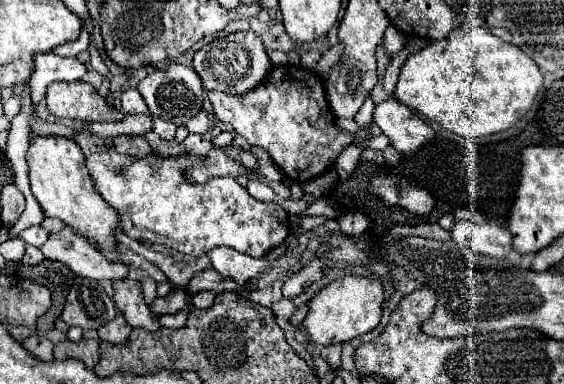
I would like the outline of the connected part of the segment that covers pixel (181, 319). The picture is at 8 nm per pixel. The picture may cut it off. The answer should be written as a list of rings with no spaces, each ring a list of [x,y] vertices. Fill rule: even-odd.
[[[191,305],[175,315],[163,315],[159,321],[161,321],[161,327],[167,327],[167,329],[181,329],[185,327],[185,321],[187,321],[187,315],[191,313]]]

